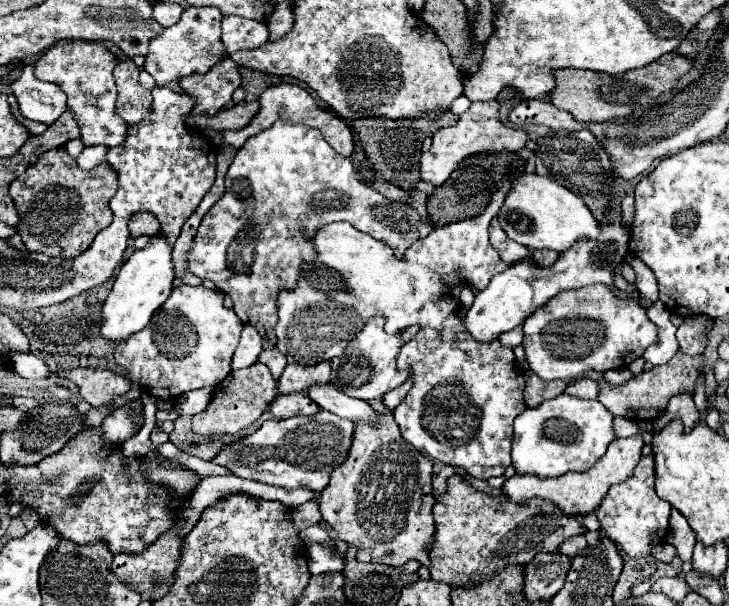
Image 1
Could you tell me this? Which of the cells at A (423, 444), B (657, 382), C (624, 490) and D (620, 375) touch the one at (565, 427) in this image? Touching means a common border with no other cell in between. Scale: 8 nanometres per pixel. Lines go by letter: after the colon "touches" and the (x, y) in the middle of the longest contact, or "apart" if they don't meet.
A: touches (513, 435)
B: touches (605, 407)
C: apart
D: apart

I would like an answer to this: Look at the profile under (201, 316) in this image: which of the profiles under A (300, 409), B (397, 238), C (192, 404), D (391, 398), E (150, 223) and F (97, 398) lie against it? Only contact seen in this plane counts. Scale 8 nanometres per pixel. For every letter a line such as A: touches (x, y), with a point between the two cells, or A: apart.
A: apart
B: touches (238, 316)
C: touches (192, 390)
D: apart
E: apart
F: touches (127, 377)

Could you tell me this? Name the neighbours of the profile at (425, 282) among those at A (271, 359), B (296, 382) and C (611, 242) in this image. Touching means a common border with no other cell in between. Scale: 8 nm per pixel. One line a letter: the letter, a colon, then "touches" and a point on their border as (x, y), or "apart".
A: touches (282, 353)
B: touches (308, 365)
C: touches (492, 278)

